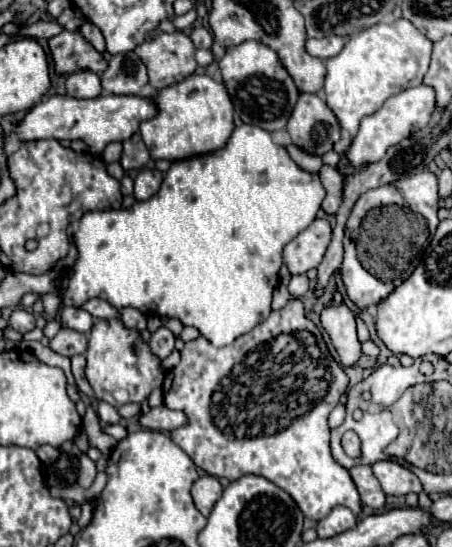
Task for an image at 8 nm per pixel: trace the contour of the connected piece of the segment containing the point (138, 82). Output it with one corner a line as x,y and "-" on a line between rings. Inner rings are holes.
135,52
117,54
109,60
109,68
101,74
103,88
111,94
139,94
149,82
147,66

